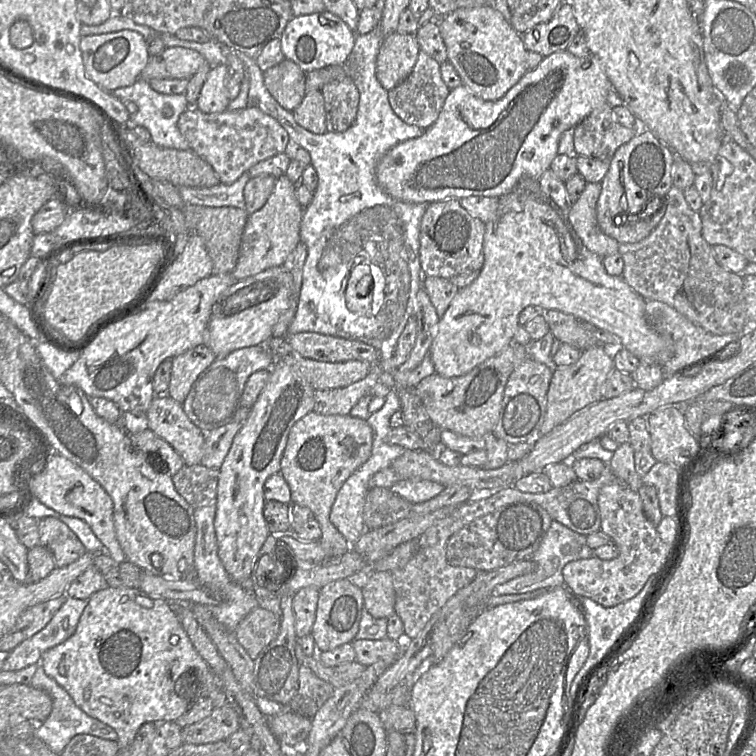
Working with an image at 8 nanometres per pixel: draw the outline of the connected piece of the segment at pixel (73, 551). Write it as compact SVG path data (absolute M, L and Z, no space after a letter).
M45 517L39 520L39 545L48 548L54 557L55 566L67 566L79 559L86 549L78 537L60 520Z

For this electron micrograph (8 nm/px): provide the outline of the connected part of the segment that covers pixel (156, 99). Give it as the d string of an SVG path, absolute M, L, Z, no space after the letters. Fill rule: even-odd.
M139 78L130 86L118 88L111 92L122 102L134 102L138 110L135 114L131 114L125 125L129 129L137 126L147 128L151 134L151 140L155 144L165 148L173 148L177 150L188 150L189 142L183 136L178 128L178 120L180 115L185 112L190 104L185 94L162 94L155 91L149 84L149 81Z

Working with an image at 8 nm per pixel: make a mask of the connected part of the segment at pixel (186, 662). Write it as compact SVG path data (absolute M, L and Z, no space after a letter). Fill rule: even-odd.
M107 586L94 593L87 600L73 635L44 652L39 666L67 691L83 712L115 730L120 749L132 743L144 723L176 721L188 711L194 699L210 697L214 708L227 704L221 679L193 646L173 603L139 588Z

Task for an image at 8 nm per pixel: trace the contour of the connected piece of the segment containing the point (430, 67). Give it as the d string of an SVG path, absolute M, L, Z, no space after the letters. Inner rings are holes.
M420 49L411 73L388 91L388 99L393 111L401 120L427 129L439 116L450 90L442 79L439 62Z

